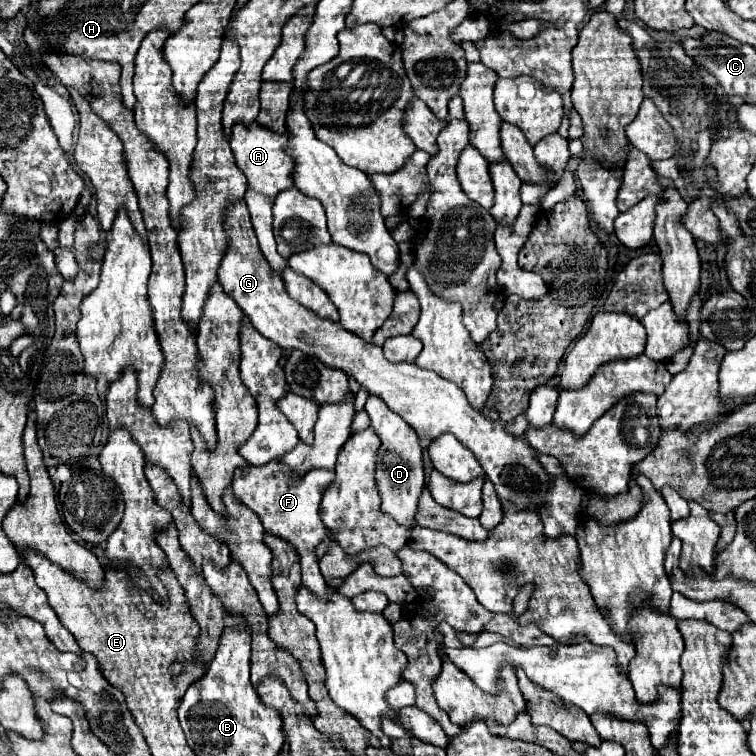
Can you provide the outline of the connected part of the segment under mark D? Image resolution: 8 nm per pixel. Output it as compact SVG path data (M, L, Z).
M370 395L366 401L366 411L372 421L372 429L382 439L382 447L376 457L376 481L382 497L382 511L394 517L402 525L414 525L416 507L420 493L424 489L424 471L422 471L422 447L418 433L396 413L388 409L388 405Z

